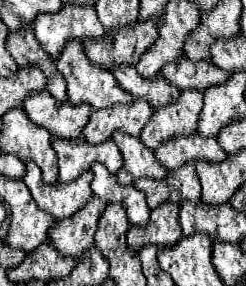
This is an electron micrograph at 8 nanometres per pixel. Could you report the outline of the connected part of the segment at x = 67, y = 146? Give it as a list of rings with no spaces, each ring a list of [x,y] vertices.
[[[53,139],[53,149],[59,161],[59,183],[75,181],[81,173],[89,171],[93,163],[103,163],[113,175],[121,169],[121,153],[113,141],[89,145],[85,139]]]

